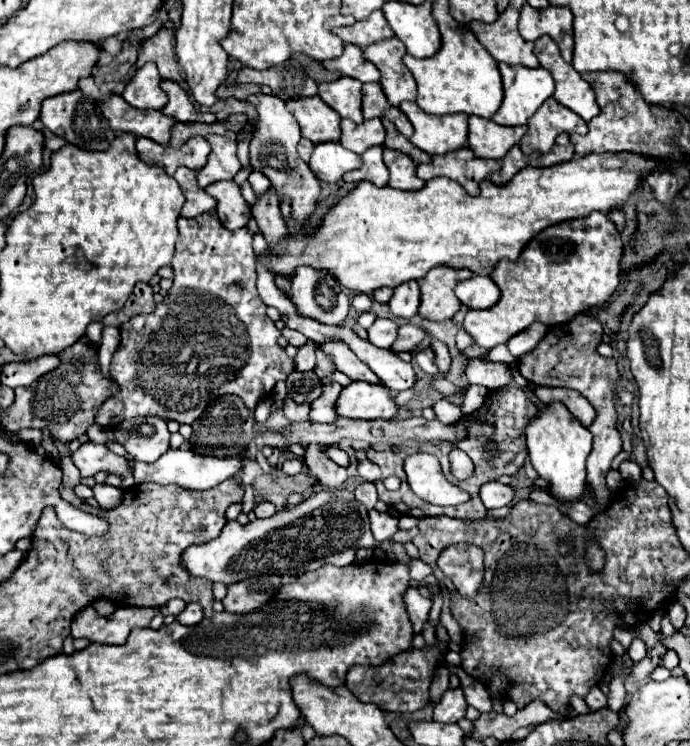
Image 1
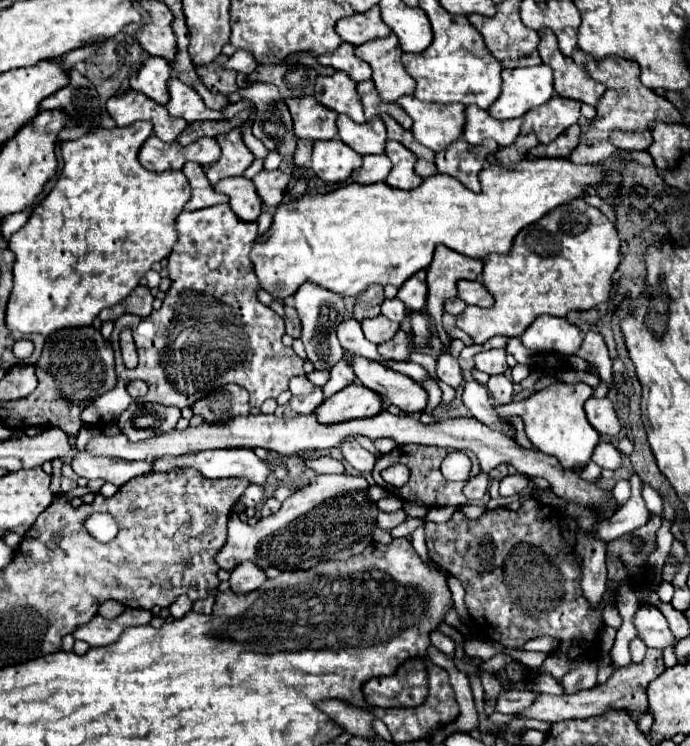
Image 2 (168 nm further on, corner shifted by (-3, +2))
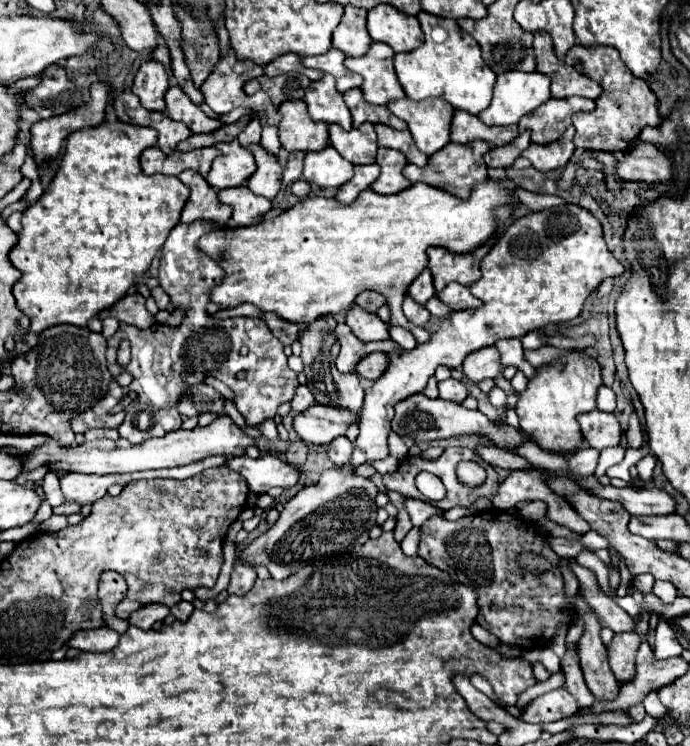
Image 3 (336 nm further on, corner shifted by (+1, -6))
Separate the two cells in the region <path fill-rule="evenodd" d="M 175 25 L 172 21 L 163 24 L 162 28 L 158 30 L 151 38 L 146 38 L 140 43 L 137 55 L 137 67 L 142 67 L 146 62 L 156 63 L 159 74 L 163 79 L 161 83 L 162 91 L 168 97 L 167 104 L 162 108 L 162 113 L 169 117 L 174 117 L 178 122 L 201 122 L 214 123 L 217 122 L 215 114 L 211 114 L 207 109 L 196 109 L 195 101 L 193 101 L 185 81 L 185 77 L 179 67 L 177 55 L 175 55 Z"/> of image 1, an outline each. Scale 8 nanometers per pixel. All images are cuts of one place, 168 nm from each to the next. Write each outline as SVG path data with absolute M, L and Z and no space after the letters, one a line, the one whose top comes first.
M172 21L163 24L151 38L146 38L140 43L137 55L137 67L142 67L146 62L156 63L159 74L163 80L173 80L180 86L188 89L185 77L179 67L175 55L175 25Z
M163 80L162 91L168 97L167 104L162 108L162 113L169 117L174 117L178 122L217 122L215 114L211 114L207 109L196 109L188 89L183 88L178 82L173 80Z

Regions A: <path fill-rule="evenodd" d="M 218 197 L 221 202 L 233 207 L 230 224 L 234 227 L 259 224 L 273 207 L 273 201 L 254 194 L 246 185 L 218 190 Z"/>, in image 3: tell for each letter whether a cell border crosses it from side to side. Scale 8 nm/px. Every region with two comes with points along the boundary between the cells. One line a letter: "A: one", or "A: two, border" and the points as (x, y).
A: one

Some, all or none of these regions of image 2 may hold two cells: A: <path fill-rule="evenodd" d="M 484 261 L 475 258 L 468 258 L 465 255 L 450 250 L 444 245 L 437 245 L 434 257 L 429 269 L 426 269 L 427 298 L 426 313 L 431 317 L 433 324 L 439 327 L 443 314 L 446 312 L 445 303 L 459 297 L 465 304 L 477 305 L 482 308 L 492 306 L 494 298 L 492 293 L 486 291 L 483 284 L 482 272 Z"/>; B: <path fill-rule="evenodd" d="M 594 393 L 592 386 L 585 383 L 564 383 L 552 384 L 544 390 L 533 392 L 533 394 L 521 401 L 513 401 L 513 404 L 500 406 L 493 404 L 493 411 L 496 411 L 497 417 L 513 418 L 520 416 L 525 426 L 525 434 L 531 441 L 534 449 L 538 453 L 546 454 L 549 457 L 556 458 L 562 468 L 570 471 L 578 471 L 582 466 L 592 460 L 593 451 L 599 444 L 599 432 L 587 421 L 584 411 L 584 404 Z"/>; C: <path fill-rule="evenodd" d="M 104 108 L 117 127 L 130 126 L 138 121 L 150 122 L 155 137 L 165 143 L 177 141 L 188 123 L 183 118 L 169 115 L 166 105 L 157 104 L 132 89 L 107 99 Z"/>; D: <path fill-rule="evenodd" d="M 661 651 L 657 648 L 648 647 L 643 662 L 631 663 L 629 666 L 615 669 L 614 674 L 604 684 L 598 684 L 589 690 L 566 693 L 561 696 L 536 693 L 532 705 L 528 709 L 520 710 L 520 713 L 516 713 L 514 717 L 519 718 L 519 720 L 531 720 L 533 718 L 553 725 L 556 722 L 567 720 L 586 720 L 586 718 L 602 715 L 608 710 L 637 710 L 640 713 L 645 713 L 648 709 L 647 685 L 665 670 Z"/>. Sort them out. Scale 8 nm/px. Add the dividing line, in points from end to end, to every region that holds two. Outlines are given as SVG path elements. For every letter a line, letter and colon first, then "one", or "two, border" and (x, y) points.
A: two, border (480, 280), (478, 278), (474, 280), (461, 279), (456, 284), (457, 296)
B: one
C: one
D: one

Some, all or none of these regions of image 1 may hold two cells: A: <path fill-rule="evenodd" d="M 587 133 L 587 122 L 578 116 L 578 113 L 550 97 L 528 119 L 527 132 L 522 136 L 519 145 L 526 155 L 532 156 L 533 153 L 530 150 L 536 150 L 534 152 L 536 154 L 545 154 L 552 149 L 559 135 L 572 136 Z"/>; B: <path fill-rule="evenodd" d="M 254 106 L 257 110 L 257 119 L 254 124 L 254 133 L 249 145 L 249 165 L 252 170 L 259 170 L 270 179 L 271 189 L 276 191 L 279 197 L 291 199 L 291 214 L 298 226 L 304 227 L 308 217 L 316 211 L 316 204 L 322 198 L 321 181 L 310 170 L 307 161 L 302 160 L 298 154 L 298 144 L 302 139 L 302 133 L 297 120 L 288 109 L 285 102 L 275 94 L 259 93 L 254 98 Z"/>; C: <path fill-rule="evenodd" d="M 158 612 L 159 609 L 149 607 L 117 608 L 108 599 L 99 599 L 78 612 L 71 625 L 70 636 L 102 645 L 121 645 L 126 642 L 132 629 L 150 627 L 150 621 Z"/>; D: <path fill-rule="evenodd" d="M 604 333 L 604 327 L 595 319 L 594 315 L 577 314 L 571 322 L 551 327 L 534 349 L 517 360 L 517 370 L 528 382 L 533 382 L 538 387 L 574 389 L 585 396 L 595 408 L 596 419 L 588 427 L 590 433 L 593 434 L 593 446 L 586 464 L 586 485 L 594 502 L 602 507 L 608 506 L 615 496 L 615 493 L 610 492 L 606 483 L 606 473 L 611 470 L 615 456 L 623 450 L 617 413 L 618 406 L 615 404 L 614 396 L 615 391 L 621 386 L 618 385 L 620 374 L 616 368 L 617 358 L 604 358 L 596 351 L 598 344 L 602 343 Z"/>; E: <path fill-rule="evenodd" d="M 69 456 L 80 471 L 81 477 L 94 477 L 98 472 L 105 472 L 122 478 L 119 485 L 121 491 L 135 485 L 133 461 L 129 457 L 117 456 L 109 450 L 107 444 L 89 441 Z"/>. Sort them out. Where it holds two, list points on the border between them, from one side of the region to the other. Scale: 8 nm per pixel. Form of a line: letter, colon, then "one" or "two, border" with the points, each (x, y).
A: one
B: one
C: two, border (91, 605), (95, 611), (104, 616), (111, 614), (117, 609)
D: one
E: one

